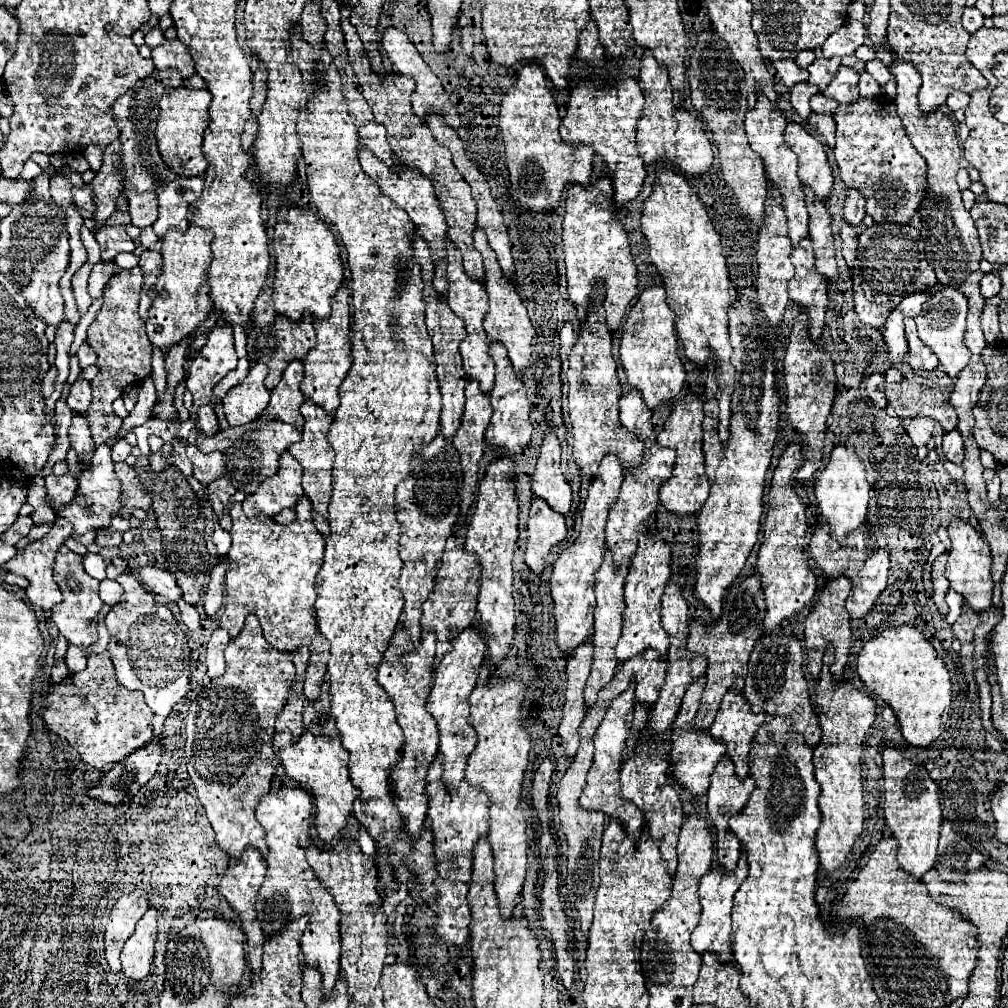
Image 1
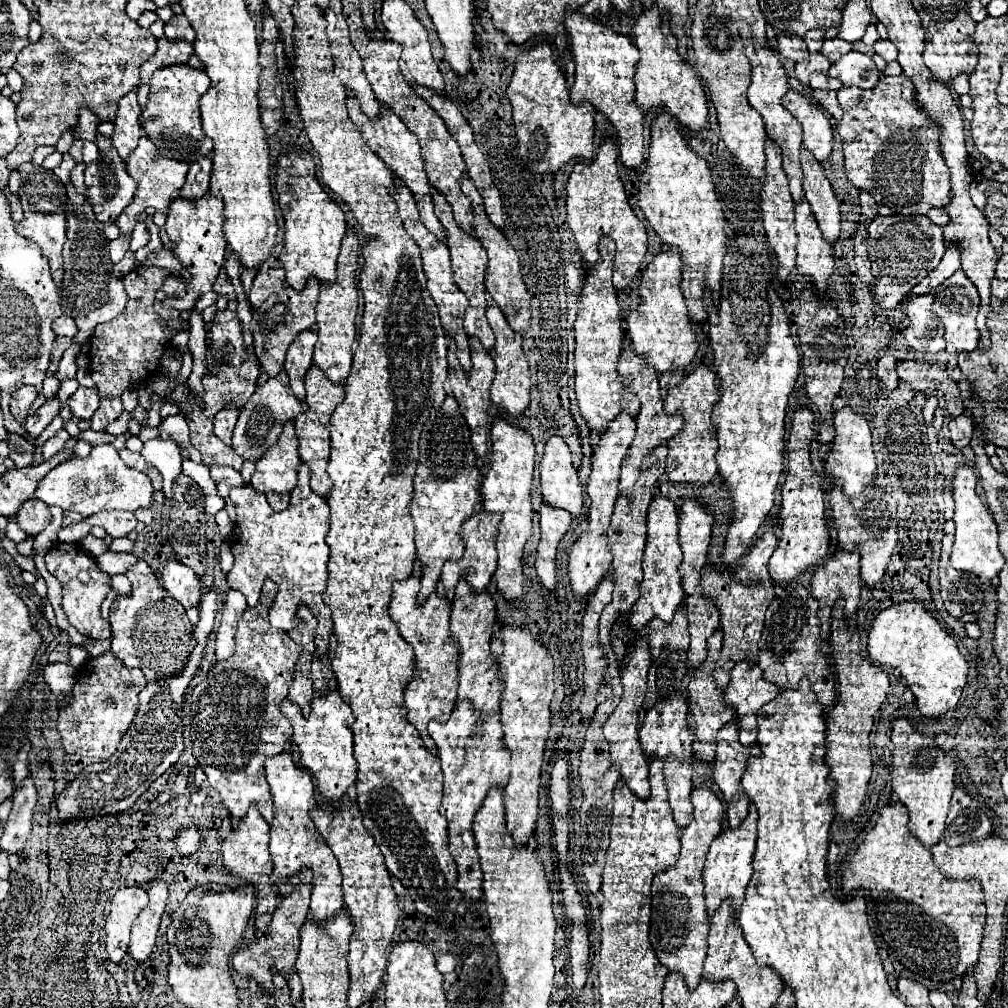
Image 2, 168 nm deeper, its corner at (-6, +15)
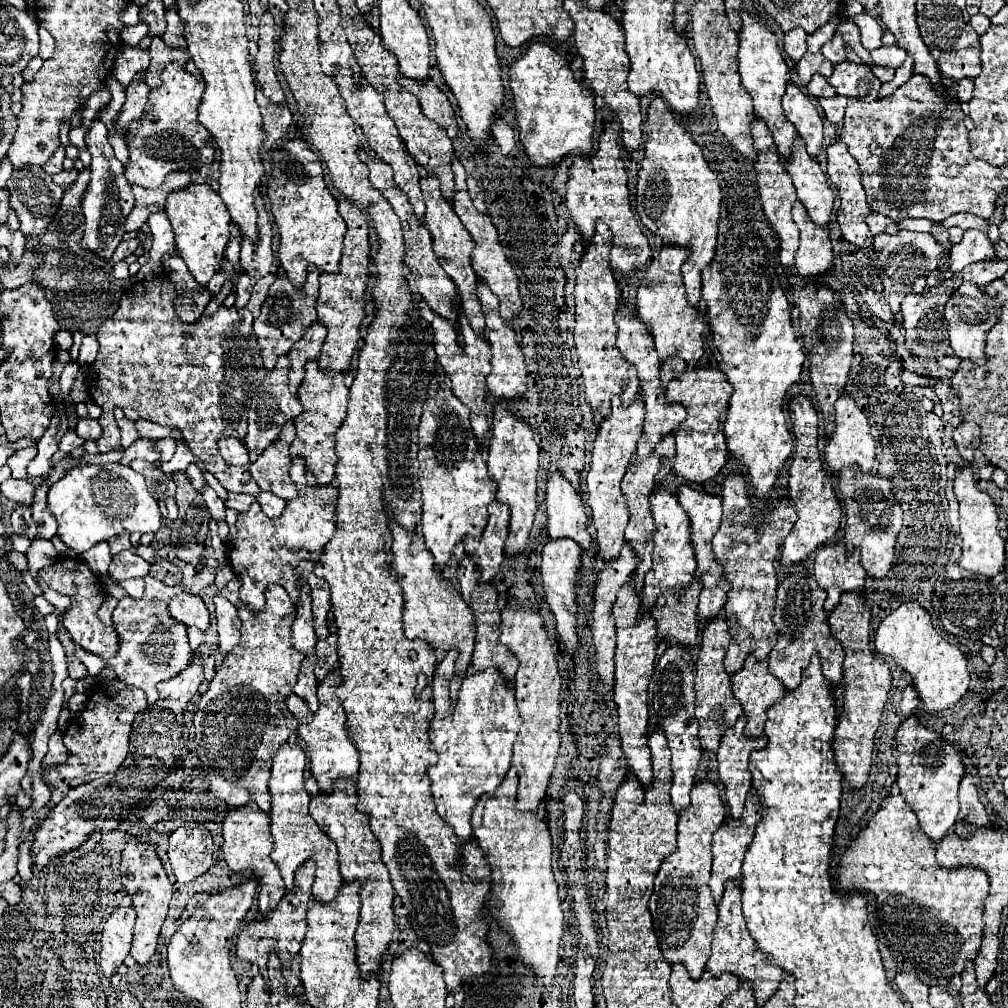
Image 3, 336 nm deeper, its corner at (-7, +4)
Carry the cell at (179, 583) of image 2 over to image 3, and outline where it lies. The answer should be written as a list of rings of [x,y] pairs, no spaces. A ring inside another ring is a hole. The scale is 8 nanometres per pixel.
[[[178,594],[168,604],[170,616],[186,626],[196,626],[198,630],[206,630],[210,626],[208,608],[200,596],[192,594]]]

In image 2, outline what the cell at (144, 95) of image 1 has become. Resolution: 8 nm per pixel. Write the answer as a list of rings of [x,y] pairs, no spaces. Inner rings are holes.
[[[159,39],[157,51],[155,55],[148,59],[140,68],[140,81],[139,85],[139,105],[141,111],[147,105],[147,99],[150,94],[150,84],[152,74],[161,67],[169,67],[169,65],[181,65],[187,63],[189,57],[193,55],[193,45],[185,43],[185,41],[167,41],[167,39]]]

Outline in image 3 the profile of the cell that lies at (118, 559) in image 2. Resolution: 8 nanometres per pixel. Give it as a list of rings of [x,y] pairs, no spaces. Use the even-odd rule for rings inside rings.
[[[132,578],[132,580],[124,580],[120,582],[120,586],[128,592],[130,598],[134,600],[140,600],[142,594],[144,594],[144,578]]]

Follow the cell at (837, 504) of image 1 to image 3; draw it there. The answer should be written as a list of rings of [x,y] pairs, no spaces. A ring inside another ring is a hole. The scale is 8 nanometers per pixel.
[[[848,394],[840,396],[836,402],[836,432],[828,438],[824,454],[826,454],[826,464],[830,470],[842,470],[844,466],[850,466],[850,464],[858,464],[862,472],[872,470],[874,440],[870,436],[870,424],[866,414],[858,408],[854,398]]]

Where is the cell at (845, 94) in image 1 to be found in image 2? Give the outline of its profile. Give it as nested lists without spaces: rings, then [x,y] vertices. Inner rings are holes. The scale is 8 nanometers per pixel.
[[[849,51],[839,61],[835,61],[827,73],[829,77],[839,79],[845,87],[859,87],[859,89],[873,89],[877,77],[881,75],[873,63],[873,59],[865,53]]]

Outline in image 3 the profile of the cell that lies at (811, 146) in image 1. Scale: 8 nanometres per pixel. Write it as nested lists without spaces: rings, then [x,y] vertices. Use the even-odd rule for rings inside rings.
[[[794,84],[786,86],[786,94],[782,96],[782,108],[786,118],[796,126],[796,132],[806,142],[806,150],[810,156],[818,156],[822,150],[822,118],[812,100]]]

